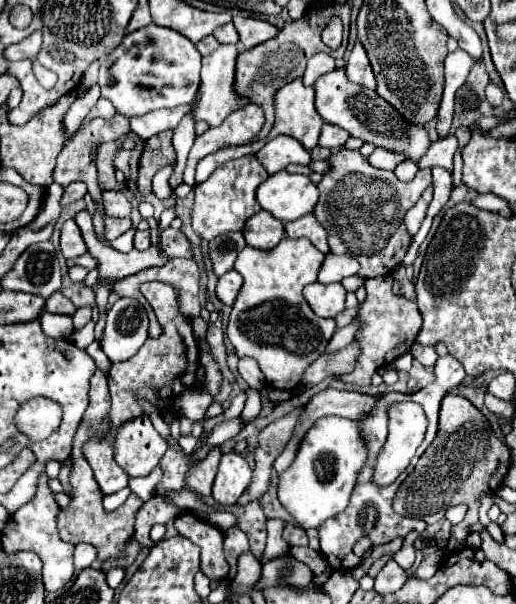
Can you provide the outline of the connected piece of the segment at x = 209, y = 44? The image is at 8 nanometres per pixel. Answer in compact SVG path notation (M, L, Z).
M207 35L205 39L201 39L201 41L197 43L197 51L199 51L203 57L209 55L209 53L213 53L217 47L219 47L219 41L217 41L213 35Z

